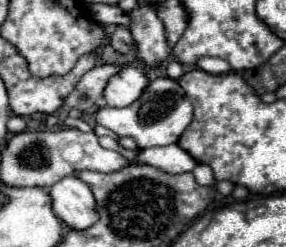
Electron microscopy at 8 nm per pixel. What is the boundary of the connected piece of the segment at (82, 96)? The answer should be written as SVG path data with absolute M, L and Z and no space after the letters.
M104 64L104 66L96 66L92 70L88 70L82 80L76 84L76 88L66 96L64 104L70 106L70 108L76 108L80 112L92 108L100 98L102 98L102 92L106 88L106 82L112 74L116 74L122 66L110 66L110 64Z

